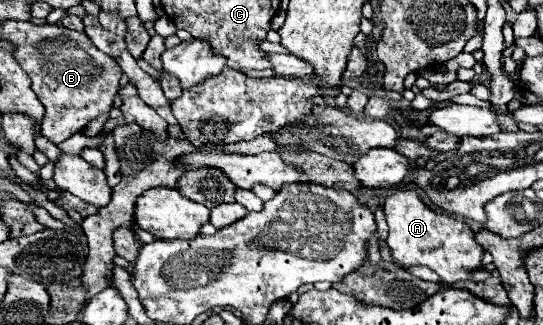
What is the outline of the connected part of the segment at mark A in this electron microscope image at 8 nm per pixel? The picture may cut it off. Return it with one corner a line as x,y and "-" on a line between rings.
397,188
395,192
391,192
385,198
383,212
389,224
387,244
399,264
429,266
445,284
467,280
469,272
481,268
485,248
477,244
473,230
463,222
463,218
427,206
415,188

